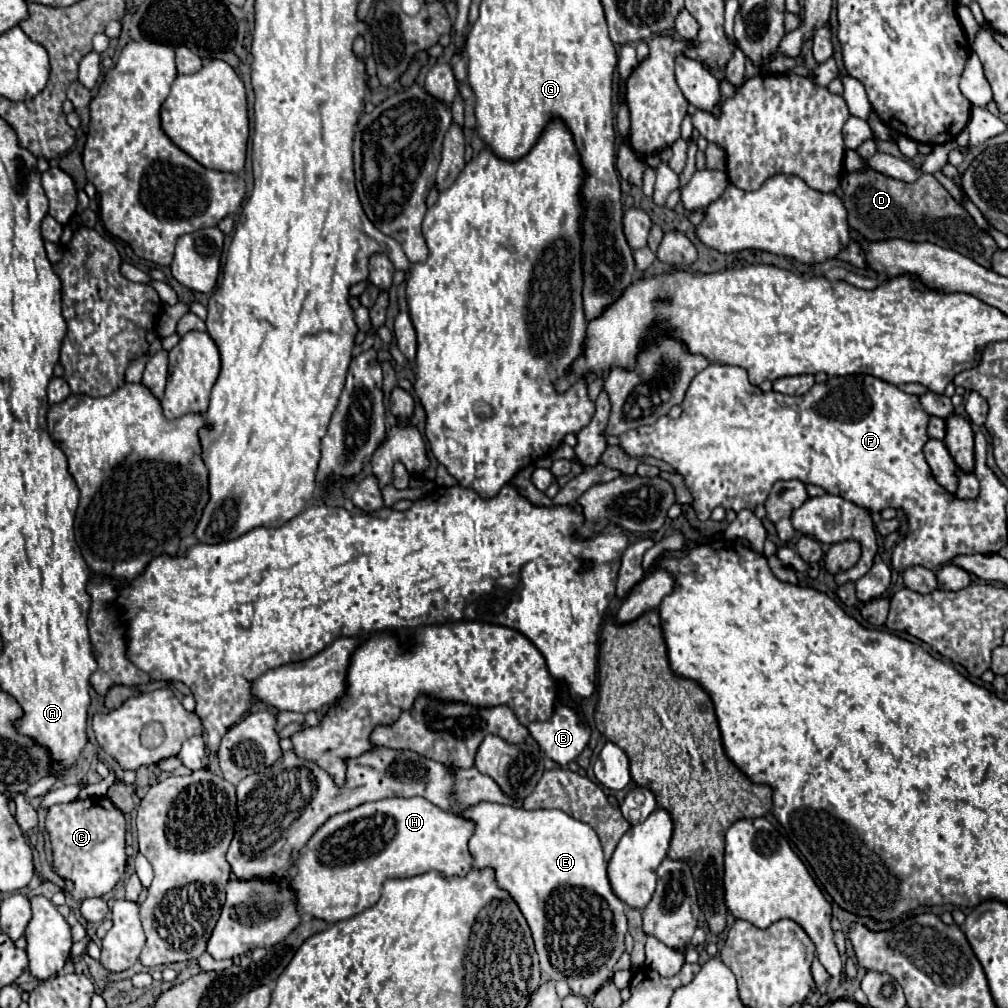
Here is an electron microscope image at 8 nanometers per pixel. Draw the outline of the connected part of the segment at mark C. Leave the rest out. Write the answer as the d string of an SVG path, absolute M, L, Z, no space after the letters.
M106 796L52 806L46 814L46 830L52 844L52 870L72 882L70 896L74 900L104 896L122 878L126 868L126 818Z

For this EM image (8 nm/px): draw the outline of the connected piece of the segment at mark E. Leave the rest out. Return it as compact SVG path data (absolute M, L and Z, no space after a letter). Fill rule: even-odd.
M480 802L480 804L474 804L474 806L468 806L464 810L458 810L458 816L466 818L466 820L472 820L474 822L474 834L468 842L468 850L474 858L472 866L474 868L484 868L484 866L492 866L496 870L496 878L498 878L498 886L508 890L510 896L516 900L516 904L520 906L530 930L532 930L532 938L534 938L534 944L536 944L536 952L540 956L540 968L552 978L552 980L564 980L568 982L570 990L578 996L592 996L600 984L604 984L610 976L612 976L612 968L614 964L618 962L618 958L622 956L624 952L624 934L628 932L628 926L626 926L626 918L624 918L624 902L614 894L612 886L608 884L608 872L606 872L606 860L604 860L604 852L602 852L602 846L600 846L600 840L598 840L598 834L594 832L594 828L590 828L588 824L564 814L562 810L524 810L524 808L514 808L514 806L504 806L504 804L492 804L492 802ZM568 886L574 888L576 892L572 894L570 900L550 900L550 898L560 898L562 896L562 888Z

